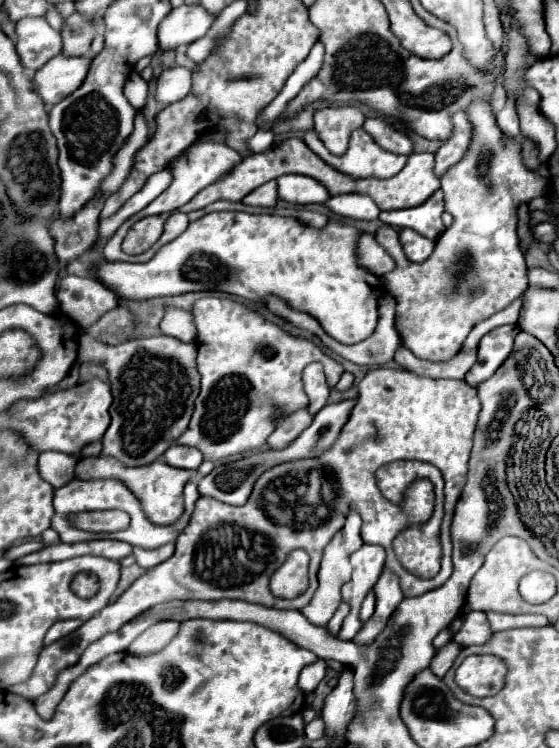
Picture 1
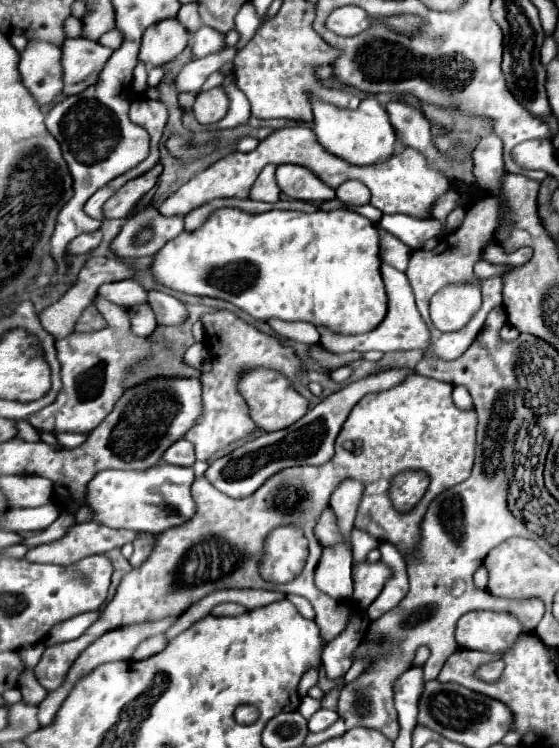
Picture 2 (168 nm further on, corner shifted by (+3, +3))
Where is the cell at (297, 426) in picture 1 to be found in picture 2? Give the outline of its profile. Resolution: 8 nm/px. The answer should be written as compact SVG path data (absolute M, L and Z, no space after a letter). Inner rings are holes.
M248 369L240 381L238 391L242 393L244 401L248 403L252 421L264 429L264 431L278 431L286 429L288 425L296 423L304 413L308 411L308 401L290 385L290 381L280 373L272 369Z

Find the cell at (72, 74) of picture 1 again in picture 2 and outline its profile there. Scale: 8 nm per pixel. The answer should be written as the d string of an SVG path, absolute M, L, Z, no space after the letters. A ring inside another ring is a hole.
M86 37L66 39L62 47L64 95L76 95L94 85L110 55L112 49L106 49L98 41Z

